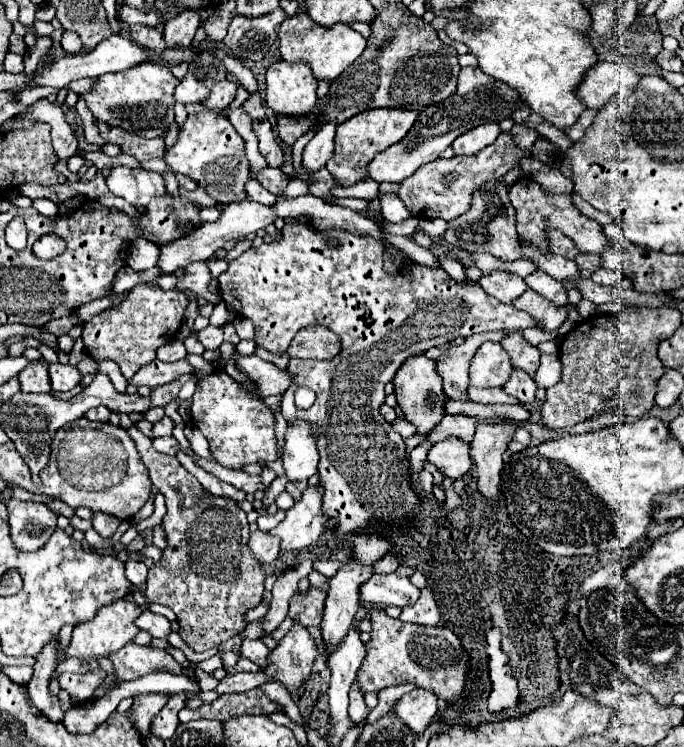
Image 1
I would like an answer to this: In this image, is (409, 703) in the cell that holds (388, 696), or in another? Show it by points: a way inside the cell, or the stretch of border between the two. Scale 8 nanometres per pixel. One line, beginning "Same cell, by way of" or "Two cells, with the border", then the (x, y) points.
Two cells, with the border (391, 713), (393, 705), (398, 700), (400, 700), (400, 698), (404, 696), (404, 694), (407, 694), (408, 692), (411, 692), (413, 689), (415, 689)

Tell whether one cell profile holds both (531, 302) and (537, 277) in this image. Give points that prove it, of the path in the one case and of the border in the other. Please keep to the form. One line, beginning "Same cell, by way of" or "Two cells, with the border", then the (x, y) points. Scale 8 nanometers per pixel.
Two cells, with the border (528, 288), (548, 299), (556, 308), (566, 307)

